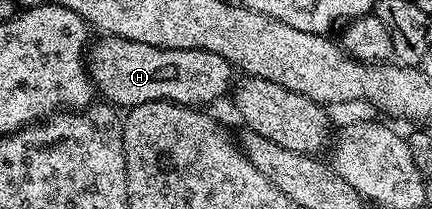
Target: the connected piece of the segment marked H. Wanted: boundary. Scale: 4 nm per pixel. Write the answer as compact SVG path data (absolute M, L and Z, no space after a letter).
M100 37L100 42L90 47L86 55L87 73L91 81L95 83L95 89L103 94L108 103L116 108L130 108L137 104L149 104L150 102L175 102L179 106L192 108L206 107L206 102L215 102L223 93L230 91L233 86L231 73L233 67L229 60L217 56L217 52L205 52L204 50L170 50L169 48L157 48L153 44L137 44L133 40L124 38Z

